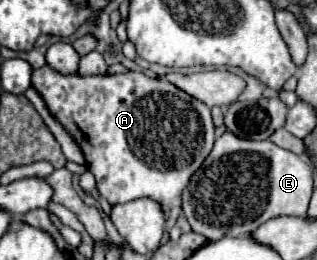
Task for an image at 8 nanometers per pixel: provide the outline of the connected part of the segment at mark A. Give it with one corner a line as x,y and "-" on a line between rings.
44,66
32,72
32,86
42,94
52,116
60,120
80,144
86,166
96,178
98,192
110,204
124,204
146,196
158,202
162,206
162,212
168,216
172,202
180,198
184,186
188,186
188,178
192,178
192,174
212,152
214,124
210,108
168,80
148,78
142,72
126,72
114,76
62,76
50,66

